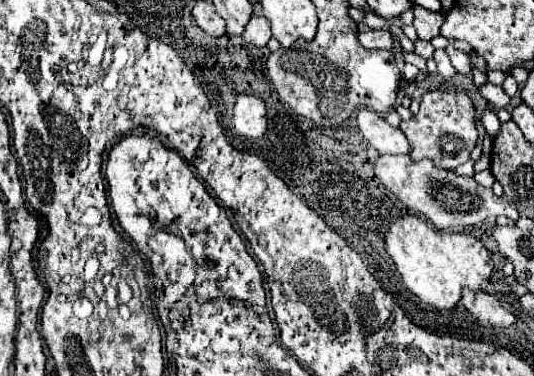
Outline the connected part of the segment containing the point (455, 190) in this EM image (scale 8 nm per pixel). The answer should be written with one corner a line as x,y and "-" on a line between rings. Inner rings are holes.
380,156
376,160
376,178
392,190
410,210
424,216
436,228
458,228
458,226
474,226
488,216
508,216
518,220
518,210
506,204
504,198
498,198
490,188
480,186
472,176
458,176
452,170
442,170
432,160
414,162
410,156

